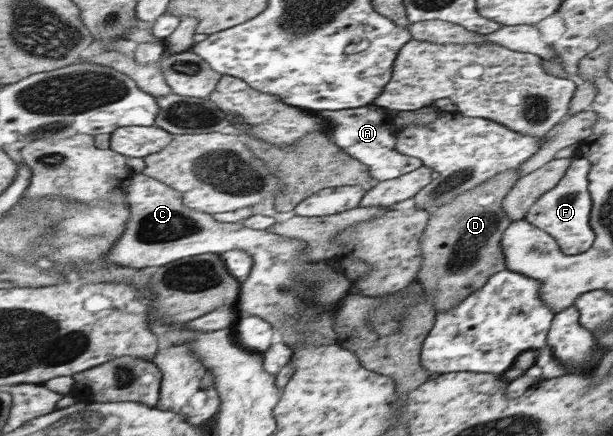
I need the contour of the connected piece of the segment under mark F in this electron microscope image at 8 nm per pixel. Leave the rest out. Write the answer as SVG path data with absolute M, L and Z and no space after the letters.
M577 155L572 158L560 182L542 194L528 210L524 220L554 237L555 244L560 253L567 256L583 254L592 247L595 240L595 232L590 226L589 220L592 212L592 199L589 191L588 173L591 170L590 161L586 156Z

